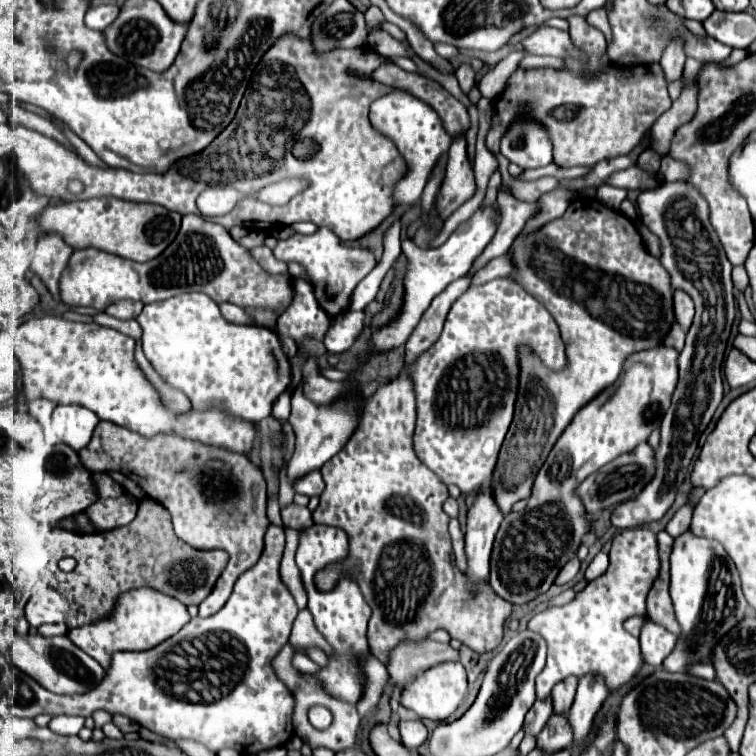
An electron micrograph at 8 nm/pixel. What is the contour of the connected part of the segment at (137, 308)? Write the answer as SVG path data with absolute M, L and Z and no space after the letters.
M118 301L118 303L112 303L106 313L116 317L116 319L136 319L142 311L144 303L140 301Z

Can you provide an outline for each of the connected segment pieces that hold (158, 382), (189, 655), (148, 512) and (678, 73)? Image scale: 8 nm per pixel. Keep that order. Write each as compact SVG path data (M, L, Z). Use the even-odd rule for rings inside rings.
M141 341L136 342L135 344L135 359L138 361L138 365L142 367L142 371L146 373L146 377L154 383L154 387L160 391L160 395L162 395L162 401L174 411L174 413L186 413L186 411L190 411L190 399L178 389L172 389L158 373L156 373L156 369L152 369L152 365L150 365L150 361L144 357L144 353L142 353L142 343Z
M270 524L266 531L266 545L260 561L238 577L228 603L216 615L208 619L202 617L190 619L176 635L172 635L170 639L166 639L164 643L148 651L114 653L112 665L110 669L106 669L104 681L100 681L96 689L88 689L88 693L78 693L76 697L60 697L56 693L48 693L42 685L36 685L36 681L32 681L32 677L28 677L26 673L16 671L16 681L12 685L12 697L6 715L28 717L28 719L40 713L52 717L56 715L90 717L94 711L102 709L108 711L110 715L116 713L128 715L132 721L140 723L142 727L170 739L194 739L206 745L212 753L230 747L244 755L256 755L272 747L282 747L294 735L294 727L292 727L294 701L292 701L292 693L288 693L288 687L272 671L272 657L276 657L282 645L288 643L292 623L298 615L294 597L290 595L288 587L282 583L278 573L282 551L284 551L284 527ZM154 669L172 669L172 671L164 671L166 675L158 679ZM162 685L174 685L174 687L168 693L164 691Z
M150 497L140 501L140 509L136 519L130 525L112 529L112 531L100 531L100 533L70 533L64 529L52 529L46 537L46 549L50 551L50 565L42 571L42 579L56 589L70 605L68 609L68 621L66 625L78 627L78 625L88 625L90 621L98 621L110 613L110 609L116 603L116 597L124 591L138 589L138 587L152 587L160 593L166 593L184 605L200 605L212 591L216 579L224 571L228 563L228 553L222 549L212 549L212 551L198 551L194 547L188 547L184 541L180 541L174 535L170 513ZM62 557L74 557L76 559L76 569L72 573L64 573L58 569L58 561Z
M676 37L676 41L672 41L672 45L668 45L668 49L664 49L664 57L660 59L660 65L662 65L668 81L674 81L674 79L682 77L684 61L686 61L684 39Z

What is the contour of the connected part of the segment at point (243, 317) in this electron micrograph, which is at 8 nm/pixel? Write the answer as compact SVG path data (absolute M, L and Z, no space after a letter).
M222 303L220 304L220 310L223 317L229 322L233 322L235 324L255 324L250 317L248 318L248 315L245 313L245 311L236 305Z

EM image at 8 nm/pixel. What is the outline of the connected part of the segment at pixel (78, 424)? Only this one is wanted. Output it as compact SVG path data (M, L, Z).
M57 405L52 413L52 427L62 443L80 451L88 445L94 427L98 425L96 413L80 405Z

